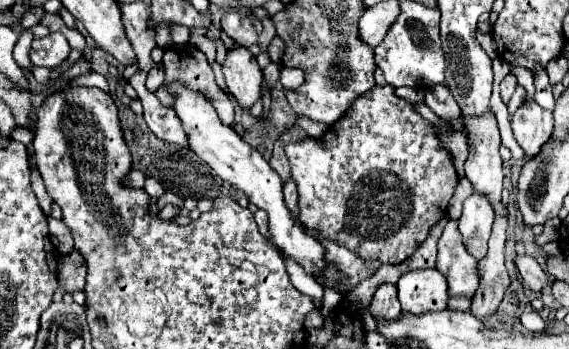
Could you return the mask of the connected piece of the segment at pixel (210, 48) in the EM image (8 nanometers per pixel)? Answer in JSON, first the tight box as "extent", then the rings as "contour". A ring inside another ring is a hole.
{"extent":[188,33,216,63],"contour":[[[192,33],[188,43],[190,43],[190,45],[194,45],[196,49],[200,49],[200,51],[208,57],[208,61],[210,61],[210,63],[214,63],[214,57],[216,57],[216,45],[214,45],[208,37],[198,35],[198,33]]]}

